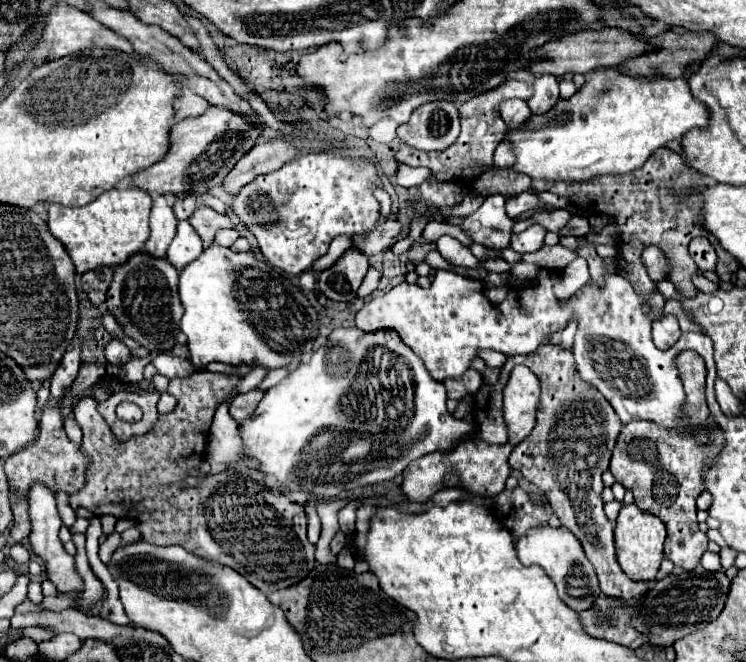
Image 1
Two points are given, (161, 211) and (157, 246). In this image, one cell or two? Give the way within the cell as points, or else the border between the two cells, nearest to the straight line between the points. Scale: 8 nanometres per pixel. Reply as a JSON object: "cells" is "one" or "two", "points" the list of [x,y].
{"cells":"one","points":[[161,233]]}

